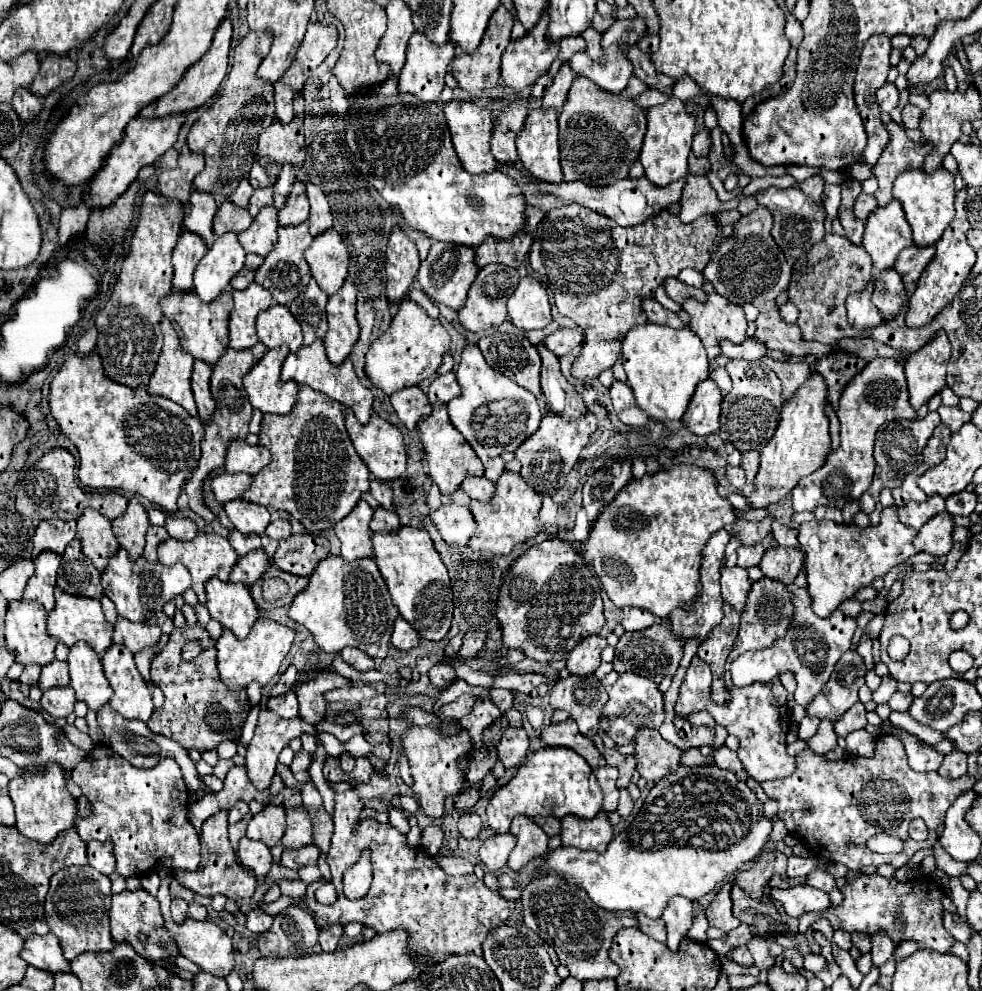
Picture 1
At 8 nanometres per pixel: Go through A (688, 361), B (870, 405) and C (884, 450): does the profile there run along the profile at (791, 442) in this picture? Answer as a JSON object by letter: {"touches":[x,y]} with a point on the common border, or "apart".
{"A":"apart","B":{"touches":[812,472]},"C":"apart"}

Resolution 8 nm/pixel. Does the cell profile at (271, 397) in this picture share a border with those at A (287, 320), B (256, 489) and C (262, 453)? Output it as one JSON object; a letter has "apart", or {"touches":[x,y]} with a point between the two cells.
{"A":{"touches":[280,346]},"B":{"touches":[292,408]},"C":"apart"}

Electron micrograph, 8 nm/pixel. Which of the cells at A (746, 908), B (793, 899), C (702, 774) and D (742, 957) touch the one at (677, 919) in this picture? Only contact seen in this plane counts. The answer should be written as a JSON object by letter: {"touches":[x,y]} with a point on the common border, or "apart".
{"A":"apart","B":"apart","C":{"touches":[673,897]},"D":"apart"}

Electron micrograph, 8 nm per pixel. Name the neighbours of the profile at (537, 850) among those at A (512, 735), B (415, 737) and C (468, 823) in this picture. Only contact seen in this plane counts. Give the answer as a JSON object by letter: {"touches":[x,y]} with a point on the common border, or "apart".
{"A":"apart","B":"apart","C":"apart"}

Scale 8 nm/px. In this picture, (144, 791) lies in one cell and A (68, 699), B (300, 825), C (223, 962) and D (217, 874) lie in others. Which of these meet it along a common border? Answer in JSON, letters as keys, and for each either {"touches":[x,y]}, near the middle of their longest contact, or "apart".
{"A":"apart","B":"apart","C":{"touches":[171,859]},"D":{"touches":[199,859]}}

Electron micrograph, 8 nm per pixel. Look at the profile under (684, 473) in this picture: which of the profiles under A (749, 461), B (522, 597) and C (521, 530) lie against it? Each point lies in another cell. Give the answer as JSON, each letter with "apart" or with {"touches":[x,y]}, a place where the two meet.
{"A":"apart","B":{"touches":[597,576]},"C":"apart"}

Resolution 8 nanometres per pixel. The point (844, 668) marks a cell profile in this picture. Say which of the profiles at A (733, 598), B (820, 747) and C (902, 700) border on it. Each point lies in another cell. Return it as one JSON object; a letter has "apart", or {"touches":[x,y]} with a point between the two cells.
{"A":"apart","B":{"touches":[827,720]},"C":"apart"}

